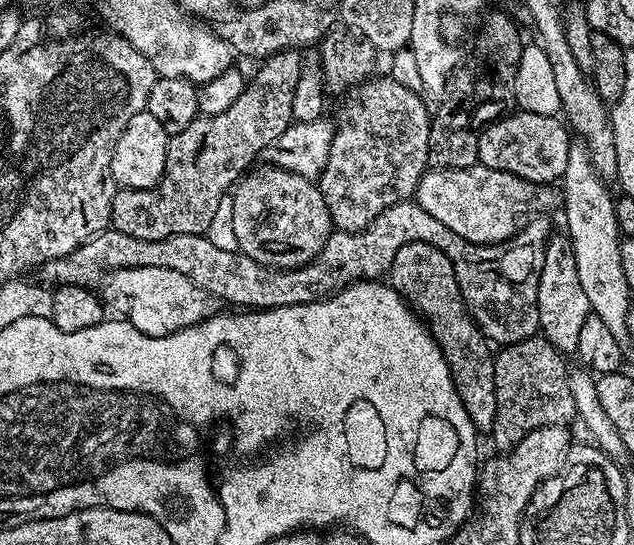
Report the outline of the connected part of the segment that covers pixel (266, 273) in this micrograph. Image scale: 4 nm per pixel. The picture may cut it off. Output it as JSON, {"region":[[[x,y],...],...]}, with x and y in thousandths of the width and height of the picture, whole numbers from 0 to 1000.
{"region":[[[636,371],[621,374],[612,385],[606,385],[591,400],[590,407],[573,418],[568,426],[522,424],[511,451],[484,484],[473,492],[426,492],[420,484],[404,481],[391,473],[383,462],[368,453],[349,455],[331,442],[330,431],[304,433],[303,429],[278,429],[271,437],[252,437],[251,440],[229,440],[227,437],[208,437],[202,429],[189,429],[178,422],[153,426],[144,440],[136,440],[125,455],[114,459],[110,466],[101,466],[87,477],[76,477],[65,486],[65,512],[74,523],[112,521],[114,525],[155,525],[174,505],[175,499],[191,492],[219,492],[221,488],[252,488],[259,495],[278,495],[278,503],[290,503],[290,510],[303,510],[309,525],[328,532],[345,552],[356,550],[363,561],[380,561],[388,569],[412,569],[416,565],[453,565],[454,561],[473,561],[491,558],[500,550],[511,550],[538,536],[550,521],[563,521],[566,514],[596,514],[614,501],[618,488],[618,473],[625,473],[625,459],[631,451],[644,451],[644,444],[675,444],[688,451],[713,481],[719,517],[729,534],[729,545],[741,580],[754,594],[754,602],[767,615],[768,624],[781,633],[792,635],[800,628],[809,628],[831,613],[841,611],[852,591],[852,569],[849,567],[849,527],[852,525],[852,488],[858,488],[858,459],[861,444],[871,431],[866,394],[850,393],[828,415],[822,426],[814,428],[804,440],[795,440],[789,448],[746,448],[726,429],[707,422],[700,407],[681,400],[656,371]]]}

